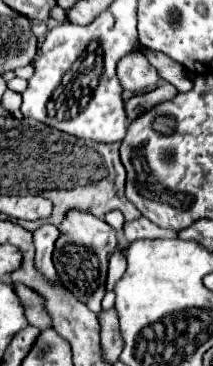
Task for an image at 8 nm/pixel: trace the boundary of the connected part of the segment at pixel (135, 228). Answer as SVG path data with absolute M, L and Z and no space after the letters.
M141 216L133 222L125 222L123 236L127 238L127 242L133 242L133 240L139 240L139 238L177 238L177 232L159 228L153 222L149 222L147 218Z

